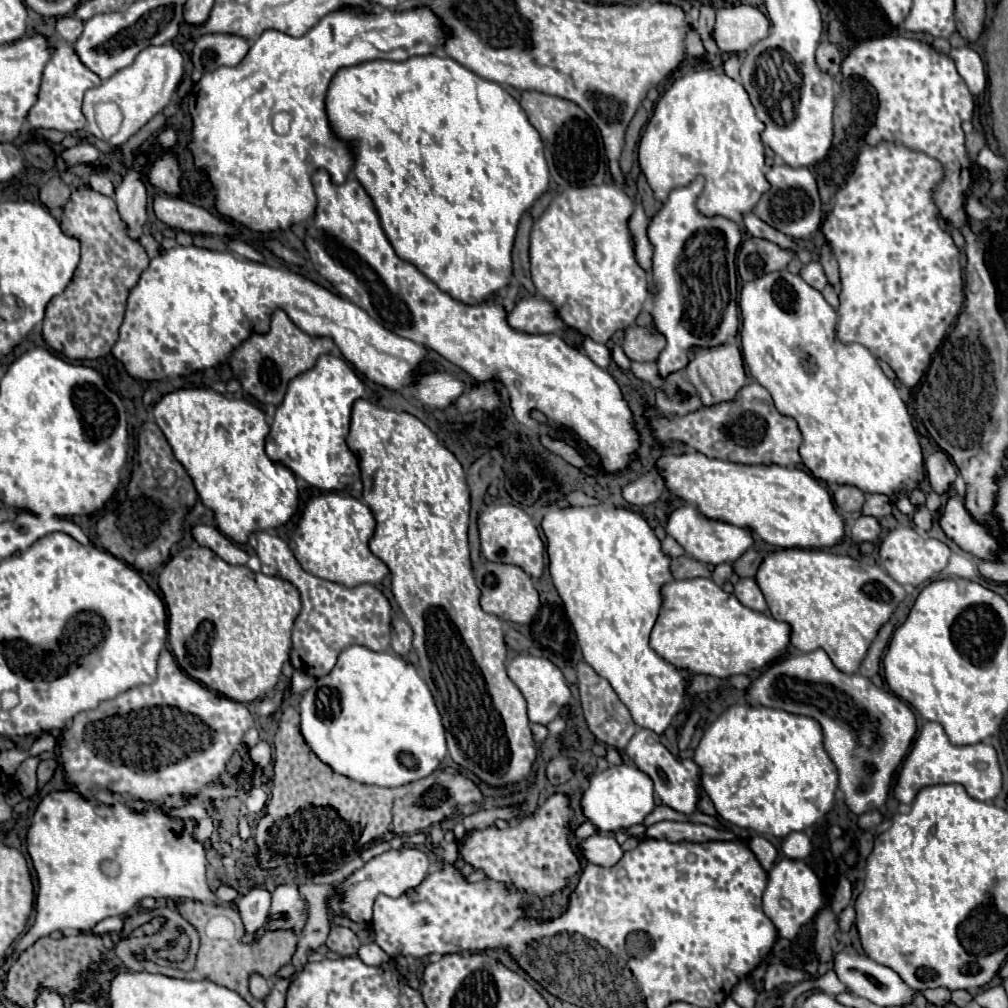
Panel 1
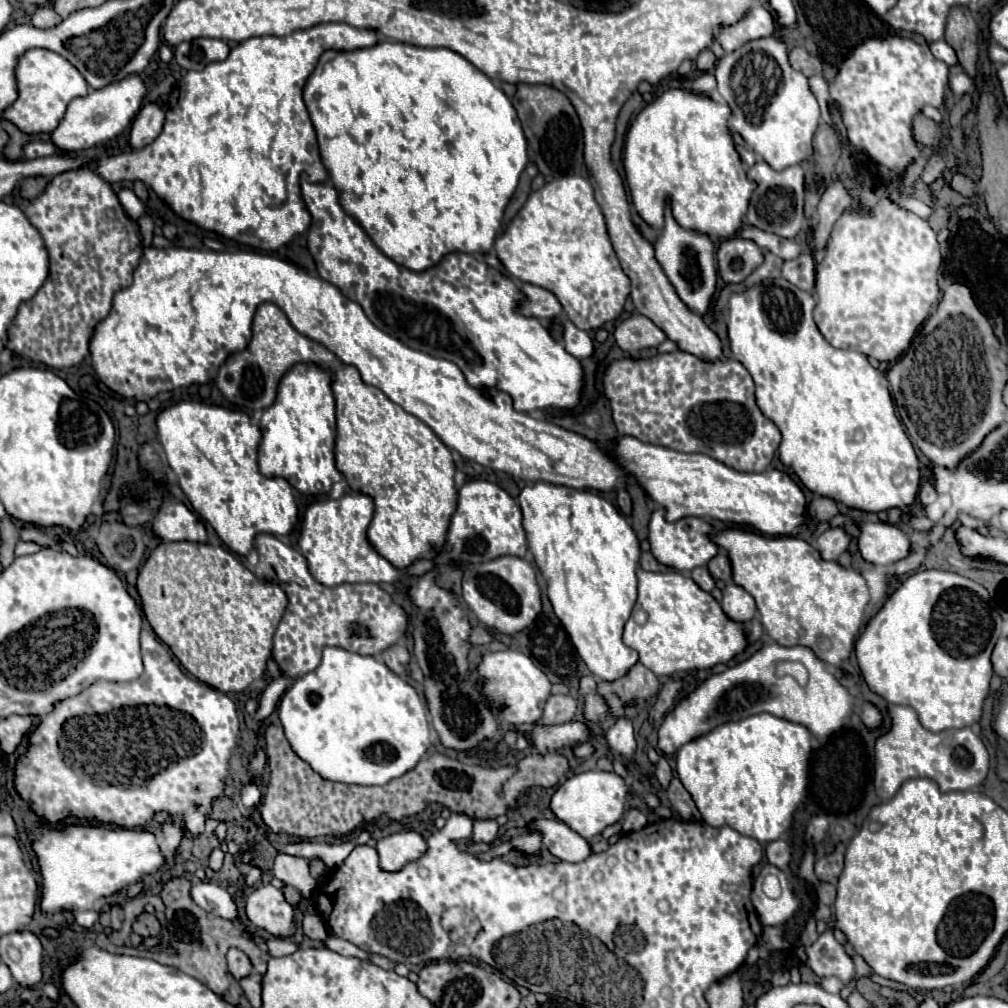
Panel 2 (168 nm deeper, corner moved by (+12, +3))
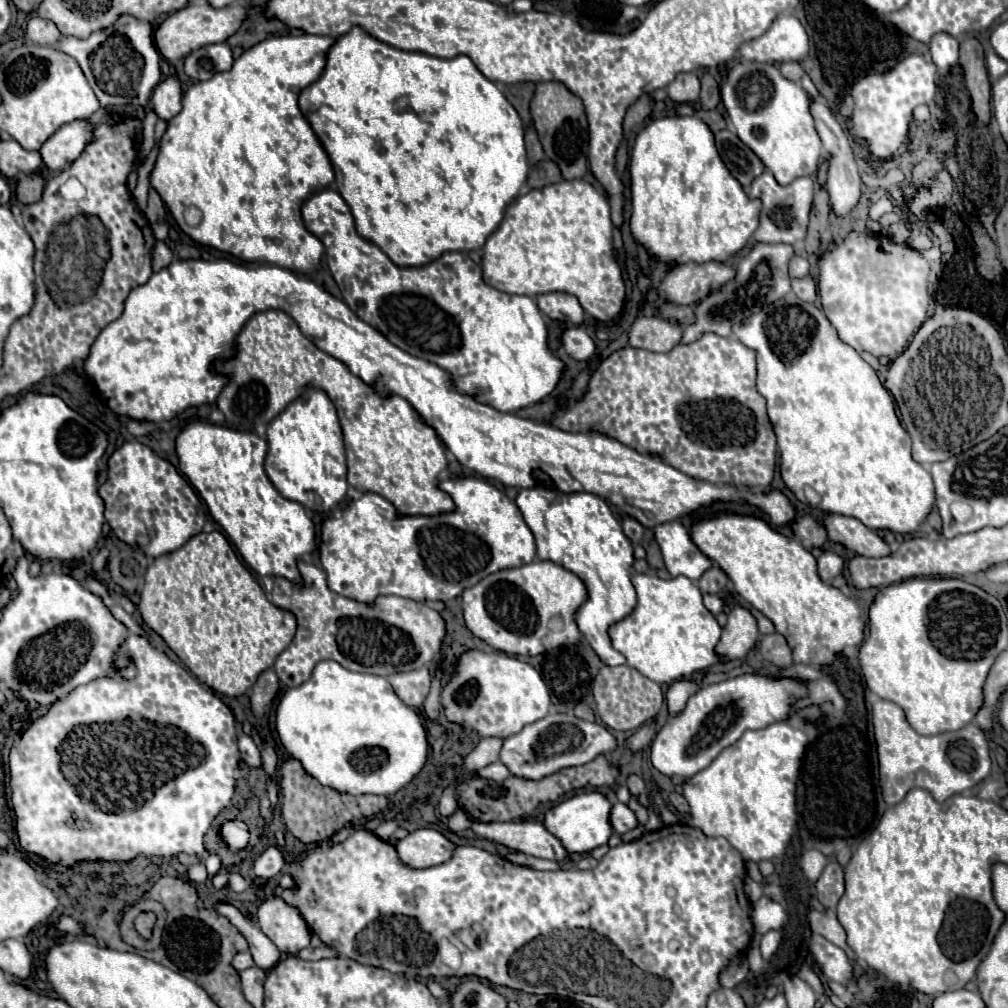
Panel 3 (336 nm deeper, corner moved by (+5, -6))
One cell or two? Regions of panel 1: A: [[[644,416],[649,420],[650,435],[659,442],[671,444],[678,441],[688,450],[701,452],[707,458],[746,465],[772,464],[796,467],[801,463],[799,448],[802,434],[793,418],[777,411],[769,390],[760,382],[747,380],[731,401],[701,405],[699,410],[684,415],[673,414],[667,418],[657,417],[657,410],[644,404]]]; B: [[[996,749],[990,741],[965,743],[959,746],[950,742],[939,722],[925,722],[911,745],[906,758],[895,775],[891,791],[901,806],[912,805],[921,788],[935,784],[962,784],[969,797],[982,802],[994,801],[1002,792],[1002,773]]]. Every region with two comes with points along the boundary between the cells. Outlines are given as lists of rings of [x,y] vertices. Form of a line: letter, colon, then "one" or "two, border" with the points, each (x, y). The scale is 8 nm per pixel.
A: one
B: one

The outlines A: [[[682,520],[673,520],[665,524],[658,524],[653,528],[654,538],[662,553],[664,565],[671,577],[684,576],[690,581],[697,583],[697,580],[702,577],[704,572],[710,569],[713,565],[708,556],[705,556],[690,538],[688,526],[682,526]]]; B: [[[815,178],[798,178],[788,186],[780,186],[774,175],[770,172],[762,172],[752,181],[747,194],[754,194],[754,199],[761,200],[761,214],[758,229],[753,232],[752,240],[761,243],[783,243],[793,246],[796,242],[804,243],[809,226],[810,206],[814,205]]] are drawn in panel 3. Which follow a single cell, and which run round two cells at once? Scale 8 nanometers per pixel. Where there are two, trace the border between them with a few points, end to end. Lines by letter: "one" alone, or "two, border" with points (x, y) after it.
A: one
B: one

